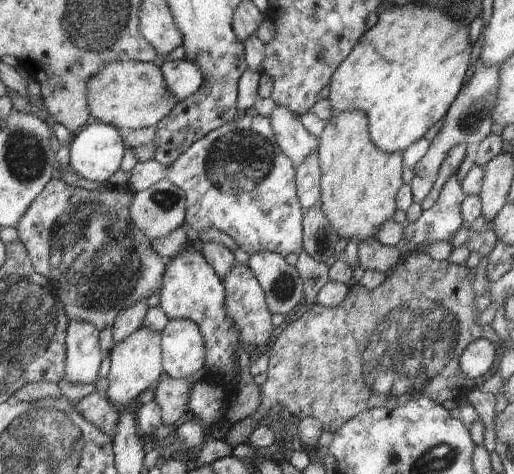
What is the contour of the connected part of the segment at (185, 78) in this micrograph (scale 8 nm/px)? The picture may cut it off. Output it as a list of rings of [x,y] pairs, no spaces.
[[[186,58],[176,61],[166,60],[159,69],[170,95],[176,97],[176,101],[179,102],[192,97],[204,83],[200,67],[192,61],[186,61]]]

